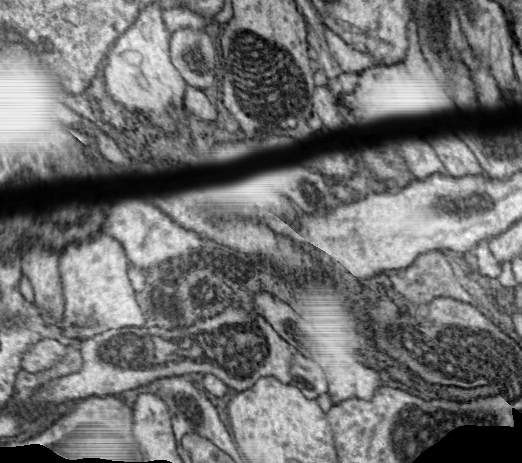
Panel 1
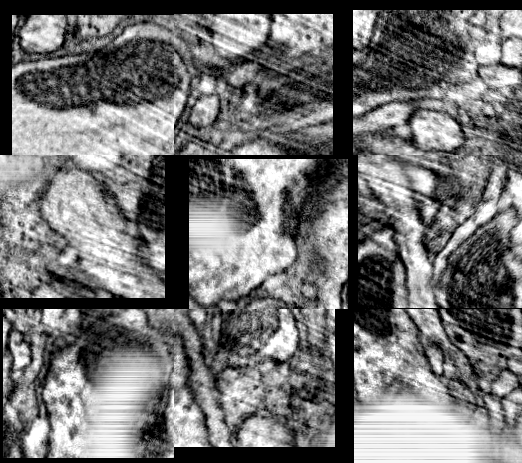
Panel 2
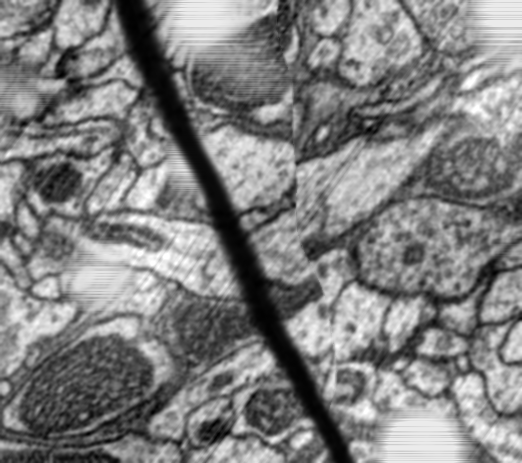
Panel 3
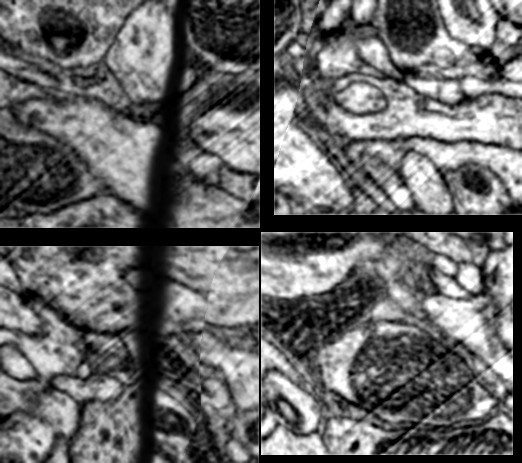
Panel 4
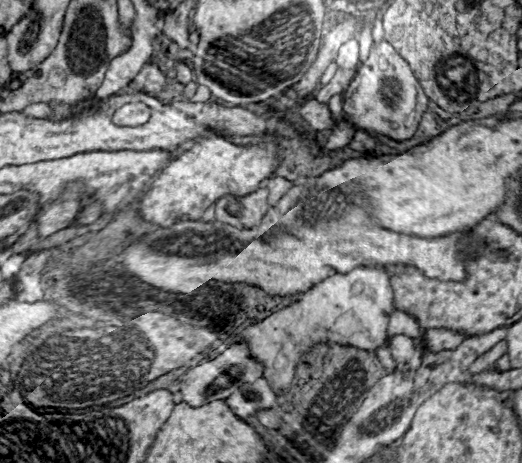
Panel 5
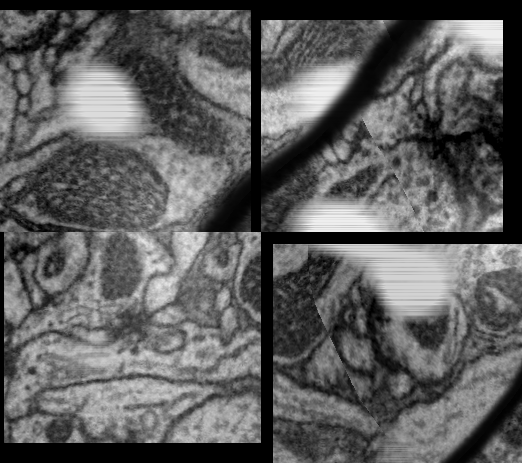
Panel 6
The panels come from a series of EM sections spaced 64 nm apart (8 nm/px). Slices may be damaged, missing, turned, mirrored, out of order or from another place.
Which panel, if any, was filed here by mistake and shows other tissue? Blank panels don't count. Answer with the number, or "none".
2

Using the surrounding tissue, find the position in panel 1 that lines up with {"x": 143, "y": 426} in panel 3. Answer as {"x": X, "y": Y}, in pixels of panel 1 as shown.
{"x": 368, "y": 378}

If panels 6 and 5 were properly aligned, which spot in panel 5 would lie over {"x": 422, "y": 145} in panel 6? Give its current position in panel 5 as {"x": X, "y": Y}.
{"x": 498, "y": 387}

